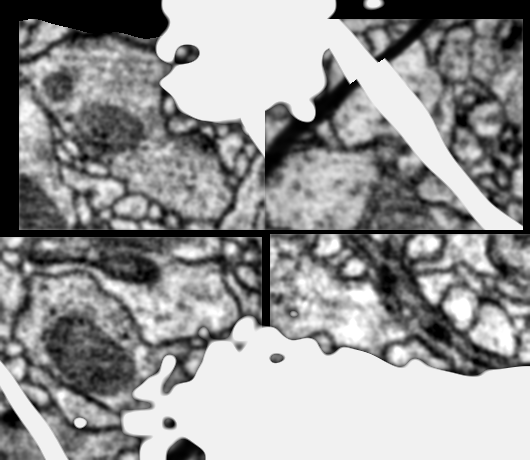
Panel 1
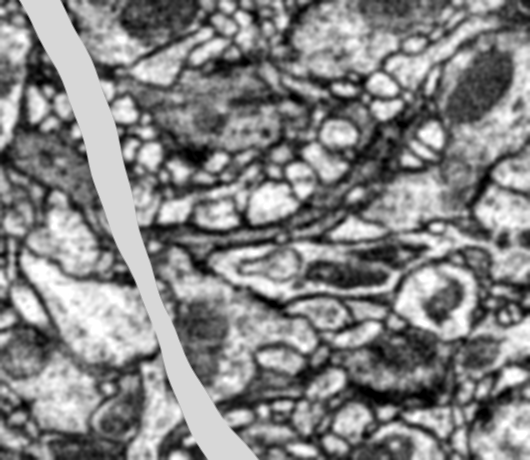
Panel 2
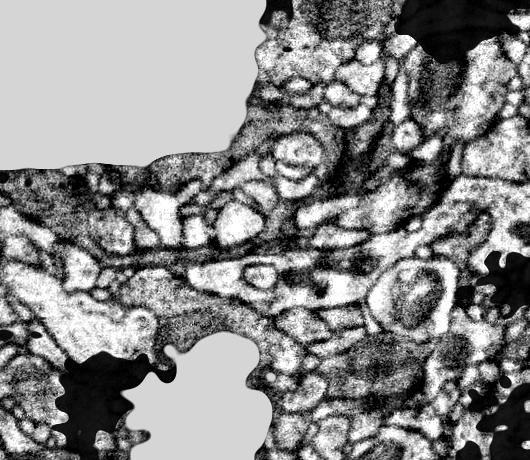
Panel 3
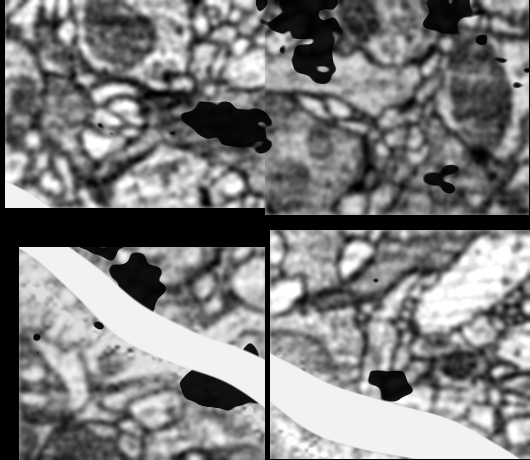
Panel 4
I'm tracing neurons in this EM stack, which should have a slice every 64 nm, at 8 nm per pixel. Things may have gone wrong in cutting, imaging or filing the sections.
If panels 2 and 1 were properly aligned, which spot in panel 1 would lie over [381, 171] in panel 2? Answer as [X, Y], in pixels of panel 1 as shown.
[377, 287]

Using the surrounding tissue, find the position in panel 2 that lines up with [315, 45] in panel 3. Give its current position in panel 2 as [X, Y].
[363, 35]

